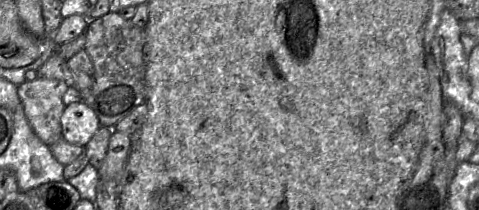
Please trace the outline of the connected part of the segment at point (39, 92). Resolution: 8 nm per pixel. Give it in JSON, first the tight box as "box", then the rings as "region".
{"box":[18,75,69,147],"region":[[[32,75],[23,84],[18,86],[18,97],[21,111],[32,132],[48,147],[51,147],[61,138],[61,116],[65,109],[63,96],[69,86],[61,80],[46,79]]]}

